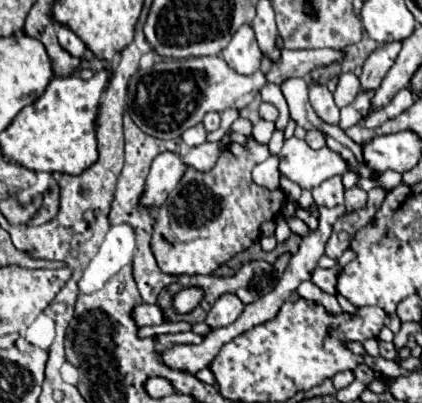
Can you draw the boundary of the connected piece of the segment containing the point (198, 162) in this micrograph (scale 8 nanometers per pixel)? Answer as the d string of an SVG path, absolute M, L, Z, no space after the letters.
M211 142L211 144L201 144L201 146L195 146L191 148L185 156L183 156L183 162L199 172L209 172L217 158L221 154L221 146L217 142Z

